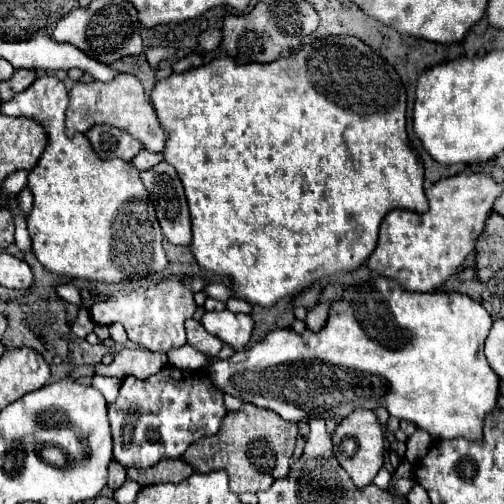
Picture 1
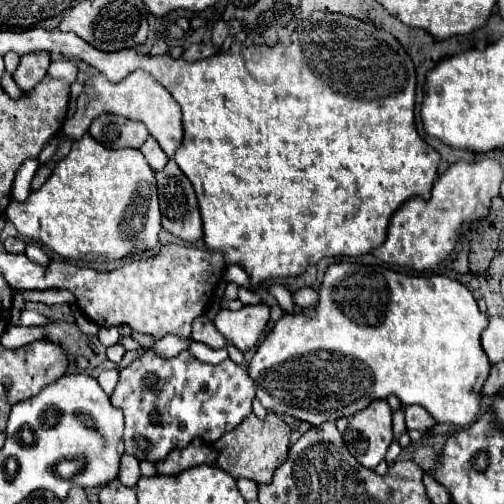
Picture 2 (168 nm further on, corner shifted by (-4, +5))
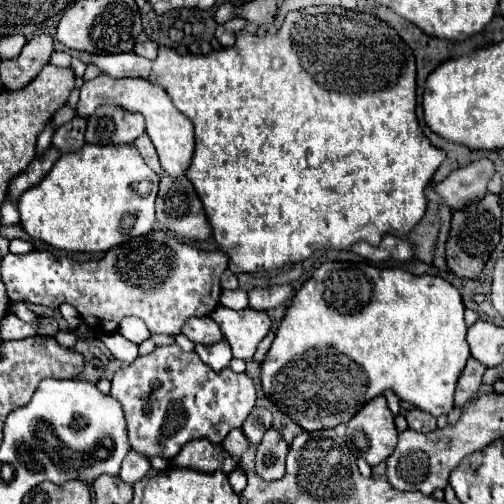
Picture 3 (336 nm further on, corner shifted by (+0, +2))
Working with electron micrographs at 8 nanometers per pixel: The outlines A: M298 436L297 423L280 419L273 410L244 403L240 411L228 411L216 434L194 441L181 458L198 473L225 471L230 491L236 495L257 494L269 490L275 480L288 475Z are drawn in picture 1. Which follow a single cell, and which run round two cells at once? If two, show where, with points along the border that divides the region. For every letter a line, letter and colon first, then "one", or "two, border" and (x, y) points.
A: one

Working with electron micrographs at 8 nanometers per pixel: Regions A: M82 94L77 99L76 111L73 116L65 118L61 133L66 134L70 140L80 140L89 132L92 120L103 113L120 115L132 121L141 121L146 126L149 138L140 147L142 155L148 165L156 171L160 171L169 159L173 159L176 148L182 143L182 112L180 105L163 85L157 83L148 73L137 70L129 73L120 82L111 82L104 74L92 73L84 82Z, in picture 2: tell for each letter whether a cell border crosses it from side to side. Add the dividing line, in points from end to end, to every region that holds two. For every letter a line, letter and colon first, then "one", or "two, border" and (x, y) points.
A: two, border (149, 136), (159, 144), (169, 158)

